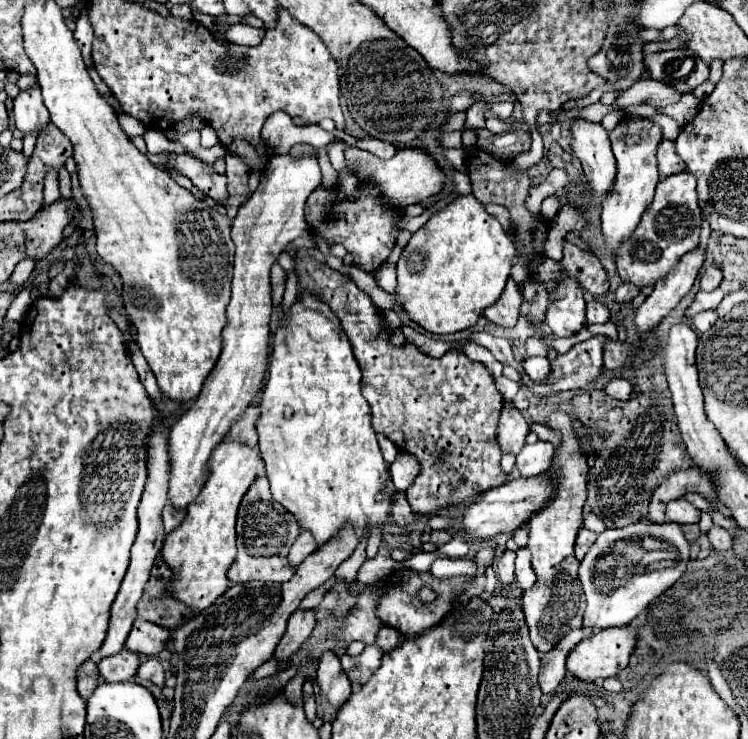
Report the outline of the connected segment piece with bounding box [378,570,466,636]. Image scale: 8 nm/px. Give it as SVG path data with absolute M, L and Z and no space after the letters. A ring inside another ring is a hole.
M402 570L406 582L400 586L400 588L390 588L388 592L382 594L382 598L378 600L378 616L380 620L386 624L386 626L392 626L396 628L400 634L404 636L412 636L412 634L418 634L426 628L430 628L432 624L438 624L444 614L452 608L452 598L456 598L460 592L462 592L462 580L466 580L464 576L456 576L456 578L434 578L430 572L412 572L412 570ZM420 586L432 586L438 594L438 598L432 602L432 604L422 604L418 598L416 598L416 590Z

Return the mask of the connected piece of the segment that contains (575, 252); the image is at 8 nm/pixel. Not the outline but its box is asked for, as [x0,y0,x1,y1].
[558,238,608,298]

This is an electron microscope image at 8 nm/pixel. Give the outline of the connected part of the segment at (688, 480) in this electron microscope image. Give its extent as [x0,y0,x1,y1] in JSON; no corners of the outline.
[648,466,716,524]

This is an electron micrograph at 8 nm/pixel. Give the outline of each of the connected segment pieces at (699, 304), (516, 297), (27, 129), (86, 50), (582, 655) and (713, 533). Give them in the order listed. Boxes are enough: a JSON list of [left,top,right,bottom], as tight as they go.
[[686,288,724,318],[484,278,522,328],[14,86,50,136],[74,10,92,66],[566,628,636,682],[706,524,732,550]]

